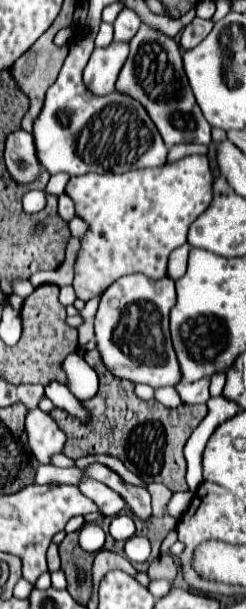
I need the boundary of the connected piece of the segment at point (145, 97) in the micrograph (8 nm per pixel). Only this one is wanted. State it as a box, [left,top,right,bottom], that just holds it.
[117,24,211,146]

